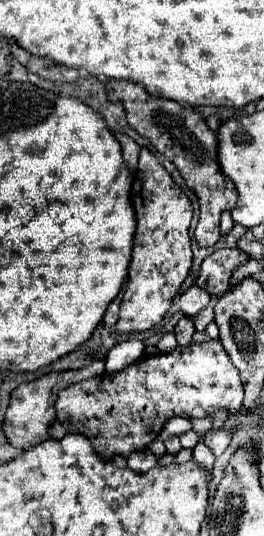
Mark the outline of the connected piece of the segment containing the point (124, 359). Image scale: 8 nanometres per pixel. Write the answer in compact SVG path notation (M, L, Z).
M131 338L131 340L119 342L119 344L113 346L113 348L109 350L109 354L107 354L107 360L105 360L105 372L115 374L115 372L123 370L125 366L137 362L143 354L145 354L145 346L143 346L141 340Z

